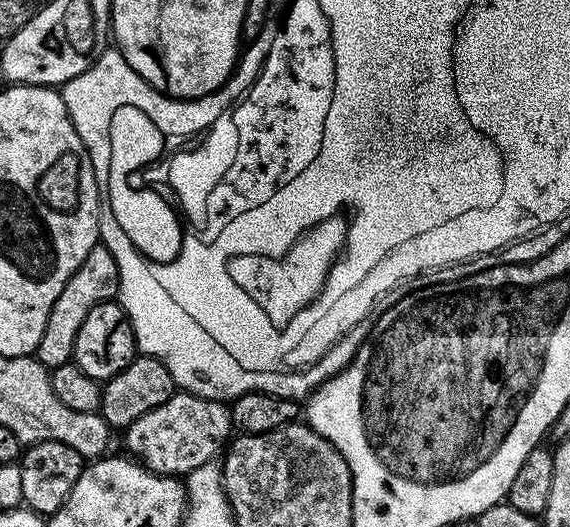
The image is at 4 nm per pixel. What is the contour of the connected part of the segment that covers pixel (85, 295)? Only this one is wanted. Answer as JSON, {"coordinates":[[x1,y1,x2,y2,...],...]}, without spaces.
{"coordinates":[[101,243,94,245,92,251,84,258,84,263,76,267,72,279,64,283,64,291,60,291,60,299,52,303,52,311,48,314,48,327,44,327,44,335,40,338,36,360,45,369,53,371,56,367,64,367,74,360,76,335,84,324,84,319,92,307,105,301,112,301,118,295,118,268,112,251]]}

